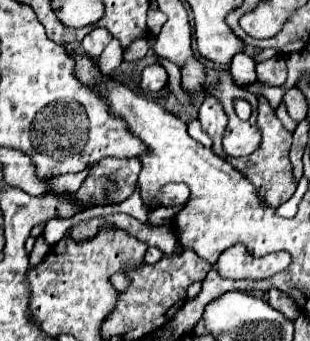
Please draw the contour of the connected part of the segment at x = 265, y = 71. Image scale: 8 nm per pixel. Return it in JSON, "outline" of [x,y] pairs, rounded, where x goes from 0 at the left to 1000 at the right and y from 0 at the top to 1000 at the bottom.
{"outline":[[[906,161],[829,185],[829,232],[855,243],[855,232],[874,232],[881,249],[913,249],[926,232],[926,191]]]}

